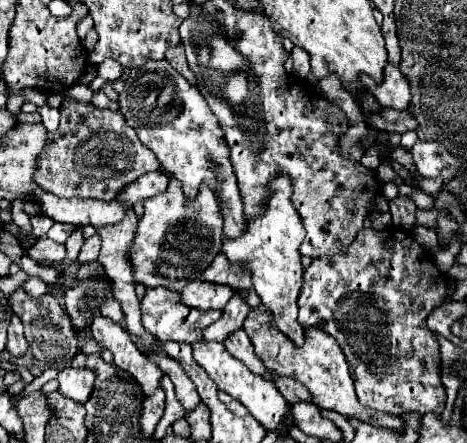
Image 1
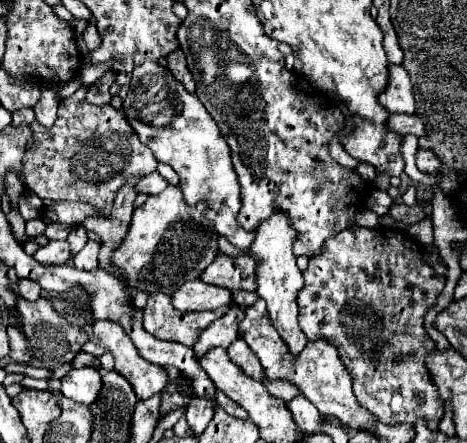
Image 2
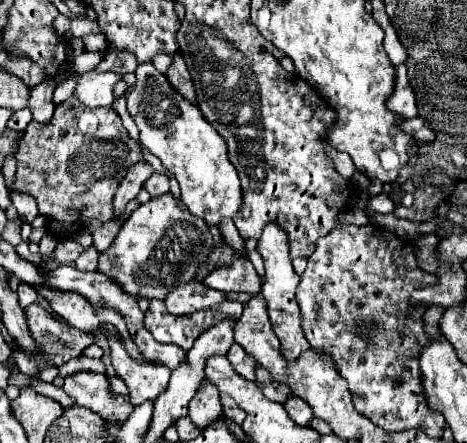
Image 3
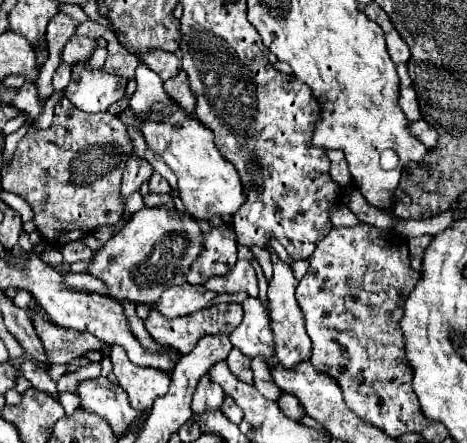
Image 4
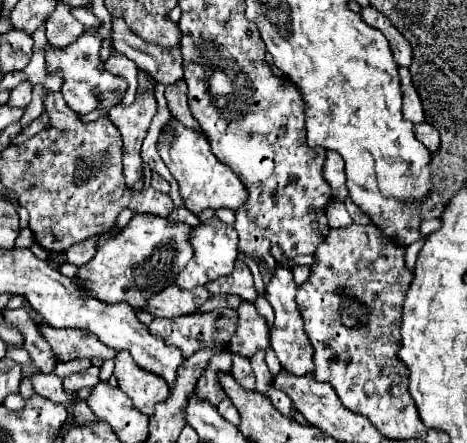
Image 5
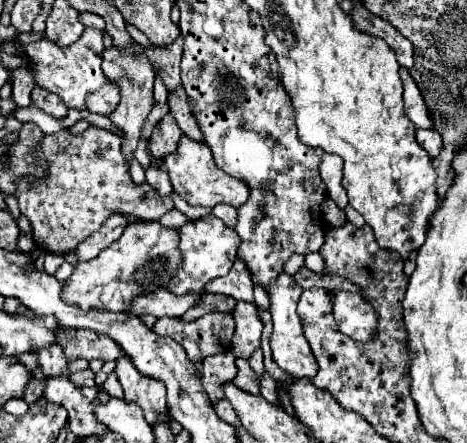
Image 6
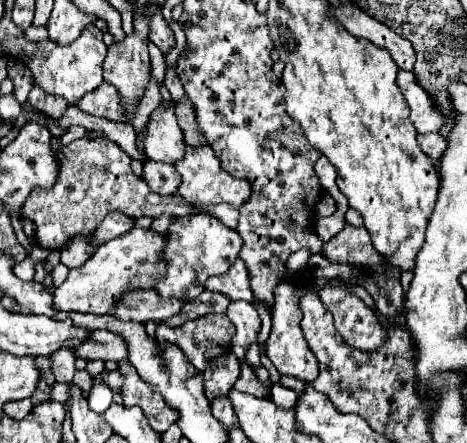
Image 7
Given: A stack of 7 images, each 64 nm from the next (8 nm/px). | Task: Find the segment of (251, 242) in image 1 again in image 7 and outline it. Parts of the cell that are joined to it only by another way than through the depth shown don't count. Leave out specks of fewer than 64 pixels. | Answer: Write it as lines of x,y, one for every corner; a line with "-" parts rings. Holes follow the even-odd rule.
288,280
278,282
278,286
274,288
272,332
266,340
266,354
272,360
272,364
278,368
280,374
290,374
290,376
296,376
300,380
312,382
318,376
318,364
316,364
316,358
302,336
302,328
300,328
302,312
298,308
298,302
300,302
298,288
294,284
288,284

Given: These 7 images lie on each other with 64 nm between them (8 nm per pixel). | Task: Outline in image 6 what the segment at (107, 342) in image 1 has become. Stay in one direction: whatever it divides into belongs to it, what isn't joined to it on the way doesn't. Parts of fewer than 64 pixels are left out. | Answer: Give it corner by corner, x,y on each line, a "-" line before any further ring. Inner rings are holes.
126,354
116,360
116,374
124,388
124,400
138,404
144,410
144,418
148,420
148,424
154,424
158,414
168,410
164,384
140,374

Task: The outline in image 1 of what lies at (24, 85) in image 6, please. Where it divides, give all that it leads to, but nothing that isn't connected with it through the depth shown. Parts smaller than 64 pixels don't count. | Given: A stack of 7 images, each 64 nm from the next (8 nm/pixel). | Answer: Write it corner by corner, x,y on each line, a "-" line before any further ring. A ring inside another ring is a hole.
42,106
42,108
38,108
38,112
42,114
42,120
44,120
48,132
52,132
54,128
58,128
58,124
60,124
60,112
58,112
58,108

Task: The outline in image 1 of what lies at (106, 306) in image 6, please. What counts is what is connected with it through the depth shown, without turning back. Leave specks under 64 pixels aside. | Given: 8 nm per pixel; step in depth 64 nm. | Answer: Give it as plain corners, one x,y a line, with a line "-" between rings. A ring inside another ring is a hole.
176,178
170,180
168,188
144,202
144,216
138,222
134,246
130,252
134,266
134,280
146,288
164,286
180,292
184,284
202,276
202,272
212,264
214,256
222,248
222,216
220,206
210,190
202,184
194,200
188,200
180,190

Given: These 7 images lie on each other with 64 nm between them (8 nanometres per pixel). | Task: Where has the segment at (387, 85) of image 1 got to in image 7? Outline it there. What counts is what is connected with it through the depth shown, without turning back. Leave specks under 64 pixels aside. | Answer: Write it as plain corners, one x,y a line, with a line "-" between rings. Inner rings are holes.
400,70
398,72
398,86
406,98
406,104
410,108
410,120
416,126
416,130
420,134
426,132
438,132
444,124
444,118
440,118
434,102
430,100
430,96
420,88
420,84
416,82
416,76
412,72

